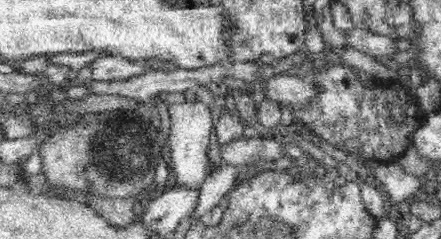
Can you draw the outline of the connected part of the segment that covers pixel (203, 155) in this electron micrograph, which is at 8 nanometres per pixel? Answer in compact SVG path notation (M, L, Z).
M196 99L193 103L185 101L180 104L169 104L168 113L172 119L170 136L167 141L171 148L171 166L175 175L176 187L199 188L208 177L207 147L213 133L213 111L211 105Z

